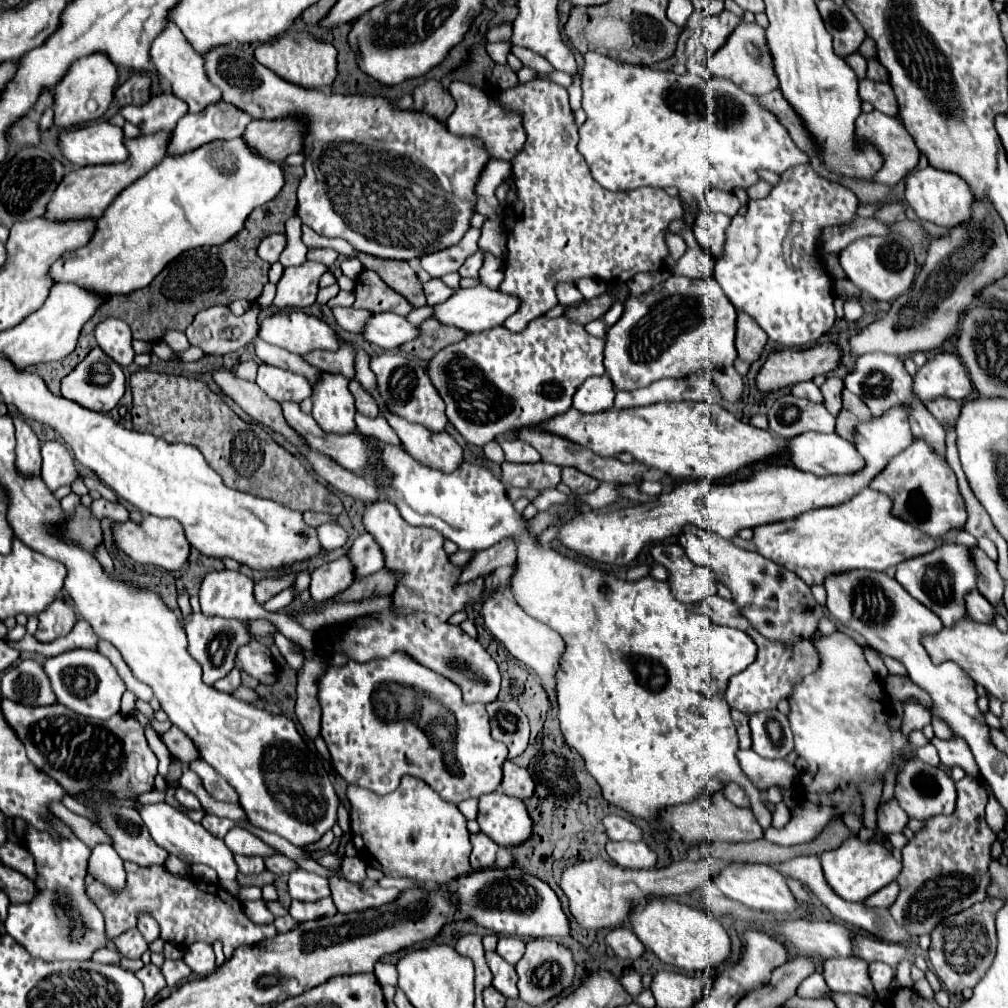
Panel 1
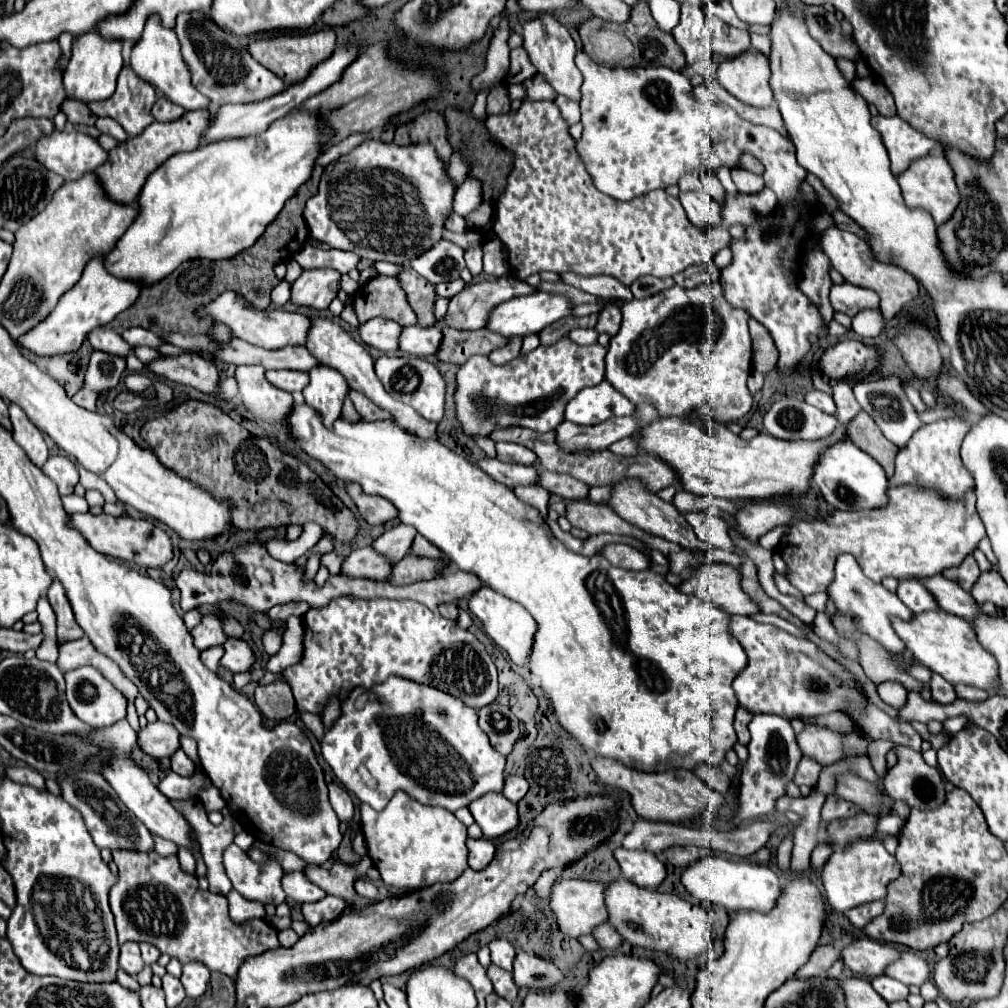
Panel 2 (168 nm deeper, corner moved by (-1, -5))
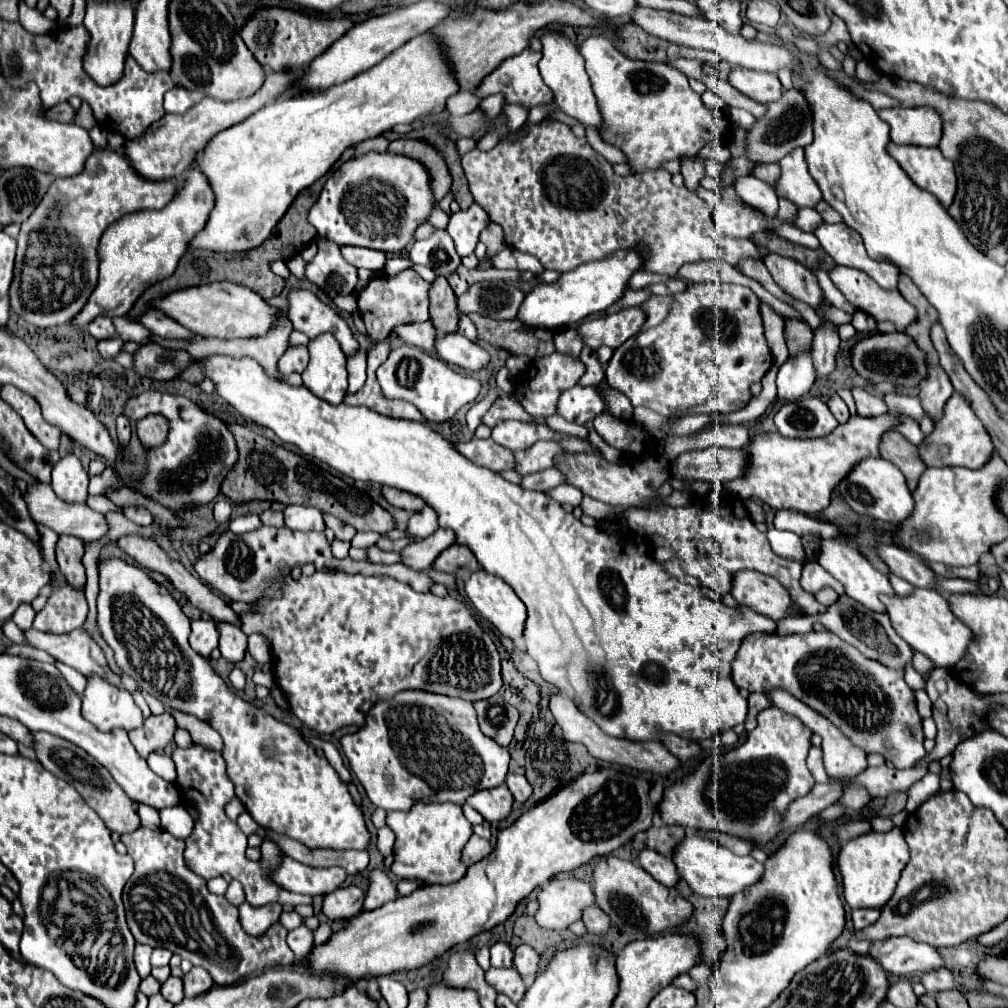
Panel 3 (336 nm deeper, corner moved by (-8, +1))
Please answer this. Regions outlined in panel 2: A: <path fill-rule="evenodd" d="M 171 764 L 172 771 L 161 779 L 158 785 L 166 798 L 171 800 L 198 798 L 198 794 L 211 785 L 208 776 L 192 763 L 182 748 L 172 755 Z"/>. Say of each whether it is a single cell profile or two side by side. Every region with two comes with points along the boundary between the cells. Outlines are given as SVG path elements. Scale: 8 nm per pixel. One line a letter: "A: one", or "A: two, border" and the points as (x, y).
A: two, border (197, 768), (188, 776), (172, 772)

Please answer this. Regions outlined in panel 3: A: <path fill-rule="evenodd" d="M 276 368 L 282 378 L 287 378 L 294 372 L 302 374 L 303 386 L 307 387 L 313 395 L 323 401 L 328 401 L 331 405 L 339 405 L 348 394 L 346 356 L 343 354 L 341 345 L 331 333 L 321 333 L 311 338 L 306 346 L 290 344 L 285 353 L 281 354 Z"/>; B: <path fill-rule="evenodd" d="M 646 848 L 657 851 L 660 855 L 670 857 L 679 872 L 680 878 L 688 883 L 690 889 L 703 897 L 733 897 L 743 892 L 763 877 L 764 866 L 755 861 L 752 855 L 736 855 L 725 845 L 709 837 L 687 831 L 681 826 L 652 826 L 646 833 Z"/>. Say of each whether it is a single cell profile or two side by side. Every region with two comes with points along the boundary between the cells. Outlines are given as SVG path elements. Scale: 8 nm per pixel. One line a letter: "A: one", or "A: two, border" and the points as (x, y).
A: two, border (306, 345), (308, 361), (302, 373)
B: two, border (687, 831), (673, 848), (672, 857)

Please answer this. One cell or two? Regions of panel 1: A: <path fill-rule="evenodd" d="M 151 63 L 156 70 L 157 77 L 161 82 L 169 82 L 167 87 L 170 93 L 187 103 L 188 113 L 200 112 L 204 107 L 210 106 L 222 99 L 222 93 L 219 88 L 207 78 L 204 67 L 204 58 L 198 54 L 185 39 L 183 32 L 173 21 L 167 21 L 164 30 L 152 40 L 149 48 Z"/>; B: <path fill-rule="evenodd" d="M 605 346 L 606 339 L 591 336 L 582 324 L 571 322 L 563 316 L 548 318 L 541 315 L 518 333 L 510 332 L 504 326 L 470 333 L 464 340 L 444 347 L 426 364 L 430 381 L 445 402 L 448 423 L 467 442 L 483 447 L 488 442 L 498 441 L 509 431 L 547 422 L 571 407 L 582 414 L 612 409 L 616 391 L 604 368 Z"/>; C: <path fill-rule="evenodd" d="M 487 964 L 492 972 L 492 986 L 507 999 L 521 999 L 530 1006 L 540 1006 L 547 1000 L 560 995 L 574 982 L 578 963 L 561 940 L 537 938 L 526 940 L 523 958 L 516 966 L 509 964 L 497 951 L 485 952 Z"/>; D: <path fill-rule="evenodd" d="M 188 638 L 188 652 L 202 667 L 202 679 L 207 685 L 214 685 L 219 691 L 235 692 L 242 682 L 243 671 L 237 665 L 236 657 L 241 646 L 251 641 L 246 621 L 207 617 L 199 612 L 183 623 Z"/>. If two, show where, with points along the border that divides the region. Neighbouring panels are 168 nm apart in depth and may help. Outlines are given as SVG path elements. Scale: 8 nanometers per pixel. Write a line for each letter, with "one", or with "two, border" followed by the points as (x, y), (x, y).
A: one
B: two, border (605, 375), (587, 377), (574, 391), (571, 399), (572, 406)
C: two, border (514, 966), (517, 977), (516, 988), (518, 990), (518, 998)
D: two, border (236, 663), (230, 672), (221, 677), (214, 685)

